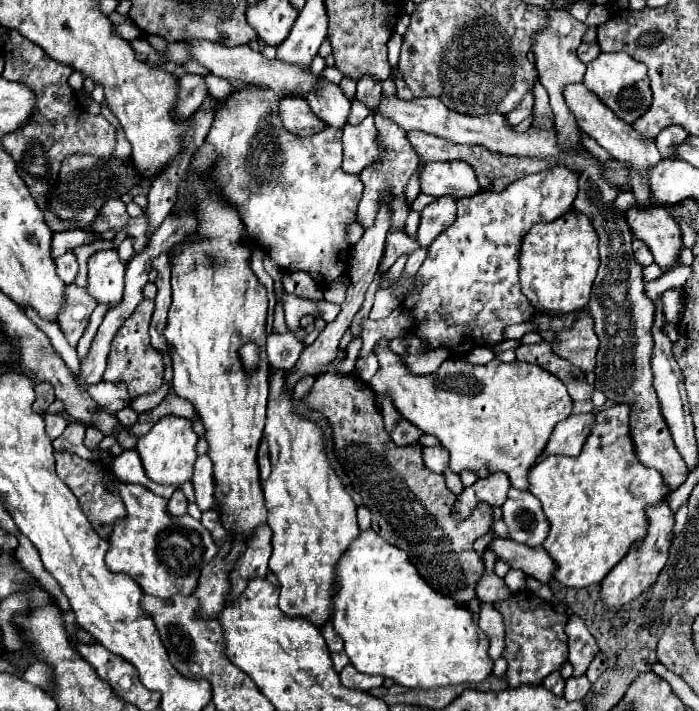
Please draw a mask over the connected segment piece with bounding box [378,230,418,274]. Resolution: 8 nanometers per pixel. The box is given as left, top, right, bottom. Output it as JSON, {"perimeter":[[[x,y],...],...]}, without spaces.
{"perimeter":[[[390,230],[388,236],[386,236],[386,248],[384,248],[384,256],[382,256],[382,260],[380,260],[378,272],[380,272],[380,274],[386,272],[386,270],[396,262],[398,256],[410,254],[410,252],[414,252],[416,248],[418,248],[416,240],[410,238],[406,232],[402,232],[402,230]]]}

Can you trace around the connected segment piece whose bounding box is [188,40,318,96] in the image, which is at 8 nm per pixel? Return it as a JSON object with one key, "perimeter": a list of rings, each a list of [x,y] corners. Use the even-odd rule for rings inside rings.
{"perimeter":[[[188,40],[190,58],[202,64],[210,74],[226,80],[242,80],[244,84],[254,84],[260,88],[270,88],[274,92],[298,90],[298,96],[306,96],[312,90],[312,84],[318,82],[310,70],[302,70],[296,64],[284,64],[282,60],[268,60],[260,52],[254,52],[250,46],[224,46],[210,40]]]}

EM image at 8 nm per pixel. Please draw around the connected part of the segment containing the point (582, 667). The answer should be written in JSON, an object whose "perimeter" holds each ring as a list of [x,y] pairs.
{"perimeter":[[[570,616],[566,624],[566,634],[568,634],[568,646],[570,646],[570,664],[574,666],[574,676],[586,674],[592,658],[600,652],[596,646],[596,640],[588,632],[586,624],[578,616]]]}

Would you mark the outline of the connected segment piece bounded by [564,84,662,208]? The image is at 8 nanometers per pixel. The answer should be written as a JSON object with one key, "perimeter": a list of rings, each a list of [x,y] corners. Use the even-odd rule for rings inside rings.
{"perimeter":[[[568,84],[564,88],[564,100],[570,108],[570,112],[574,114],[578,126],[590,136],[594,138],[604,150],[608,150],[614,158],[618,158],[620,162],[628,162],[630,168],[632,168],[632,176],[630,178],[630,184],[632,184],[632,192],[636,196],[636,204],[640,208],[648,208],[652,206],[654,202],[650,200],[650,188],[648,188],[648,182],[646,182],[646,174],[648,174],[648,168],[652,168],[652,164],[660,162],[662,156],[656,148],[656,142],[652,138],[646,138],[646,136],[640,136],[632,126],[624,124],[624,120],[620,120],[594,92],[590,92],[584,84]]]}

